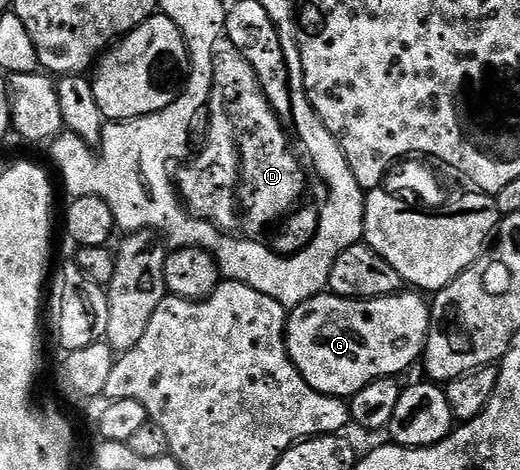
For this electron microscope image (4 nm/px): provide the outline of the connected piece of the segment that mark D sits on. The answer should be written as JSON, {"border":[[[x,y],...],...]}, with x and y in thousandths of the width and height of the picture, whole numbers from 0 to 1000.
{"border":[[[423,79],[417,87],[413,87],[413,96],[410,96],[410,123],[412,123],[412,160],[408,168],[408,191],[402,204],[402,217],[396,232],[396,249],[400,247],[400,272],[396,277],[396,302],[385,323],[385,330],[379,332],[377,340],[369,349],[369,357],[365,362],[367,374],[365,383],[371,391],[350,391],[340,394],[340,411],[350,411],[348,423],[352,426],[356,445],[367,455],[371,462],[381,464],[387,470],[398,470],[412,474],[425,491],[431,496],[456,496],[456,489],[462,481],[458,472],[458,451],[454,447],[454,400],[458,396],[458,379],[462,374],[462,357],[465,362],[465,370],[469,374],[469,383],[477,389],[477,411],[469,417],[469,434],[473,438],[473,464],[469,468],[471,477],[477,481],[479,489],[487,496],[483,498],[487,504],[502,504],[504,489],[512,487],[519,477],[531,472],[537,474],[544,470],[550,462],[558,460],[560,451],[575,436],[573,426],[579,421],[585,400],[588,396],[588,379],[583,366],[577,362],[573,353],[573,345],[565,330],[554,323],[554,298],[546,285],[544,257],[533,247],[529,234],[517,219],[513,206],[506,196],[506,187],[502,183],[502,174],[498,174],[498,166],[494,166],[494,157],[483,136],[473,123],[473,117],[467,109],[454,102],[450,94],[446,94],[444,85],[437,79]]]}

